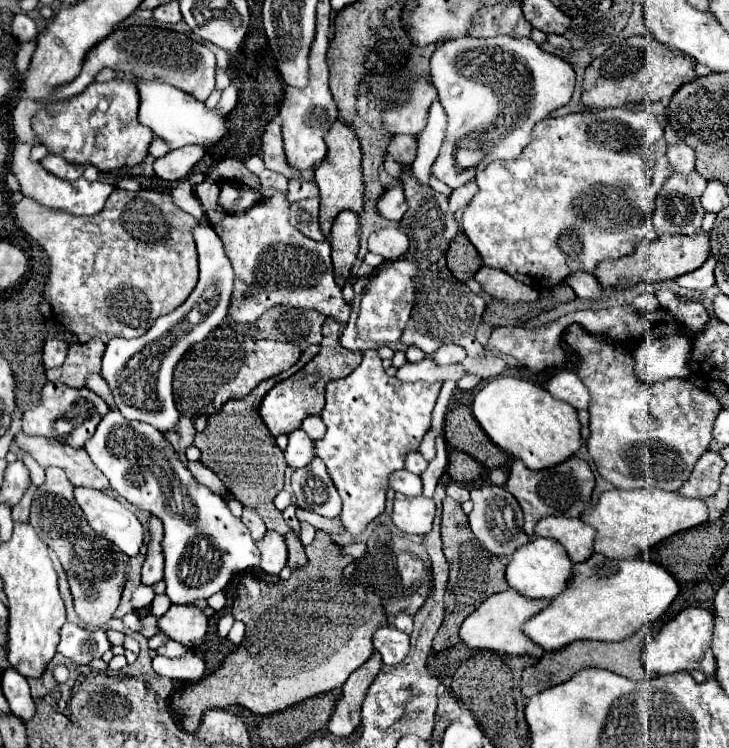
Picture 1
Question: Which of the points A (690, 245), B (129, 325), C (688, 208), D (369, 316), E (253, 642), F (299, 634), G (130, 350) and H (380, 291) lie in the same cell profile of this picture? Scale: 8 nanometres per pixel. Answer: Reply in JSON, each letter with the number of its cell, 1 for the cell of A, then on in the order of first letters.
{"A":1,"B":2,"C":3,"D":4,"E":5,"F":5,"G":6,"H":4}

